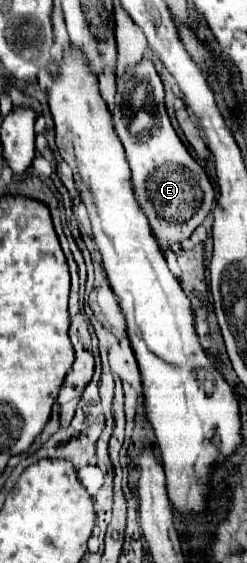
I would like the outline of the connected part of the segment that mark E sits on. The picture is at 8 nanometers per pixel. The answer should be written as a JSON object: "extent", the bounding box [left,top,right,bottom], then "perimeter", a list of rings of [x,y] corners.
{"extent":[113,60,215,250],"perimeter":[[[143,60],[133,72],[125,72],[117,82],[117,102],[113,108],[113,124],[125,146],[131,166],[137,200],[149,218],[151,230],[165,246],[177,250],[181,240],[207,218],[215,192],[203,168],[191,158],[179,136],[175,134],[165,112],[163,82],[151,60]]]}

